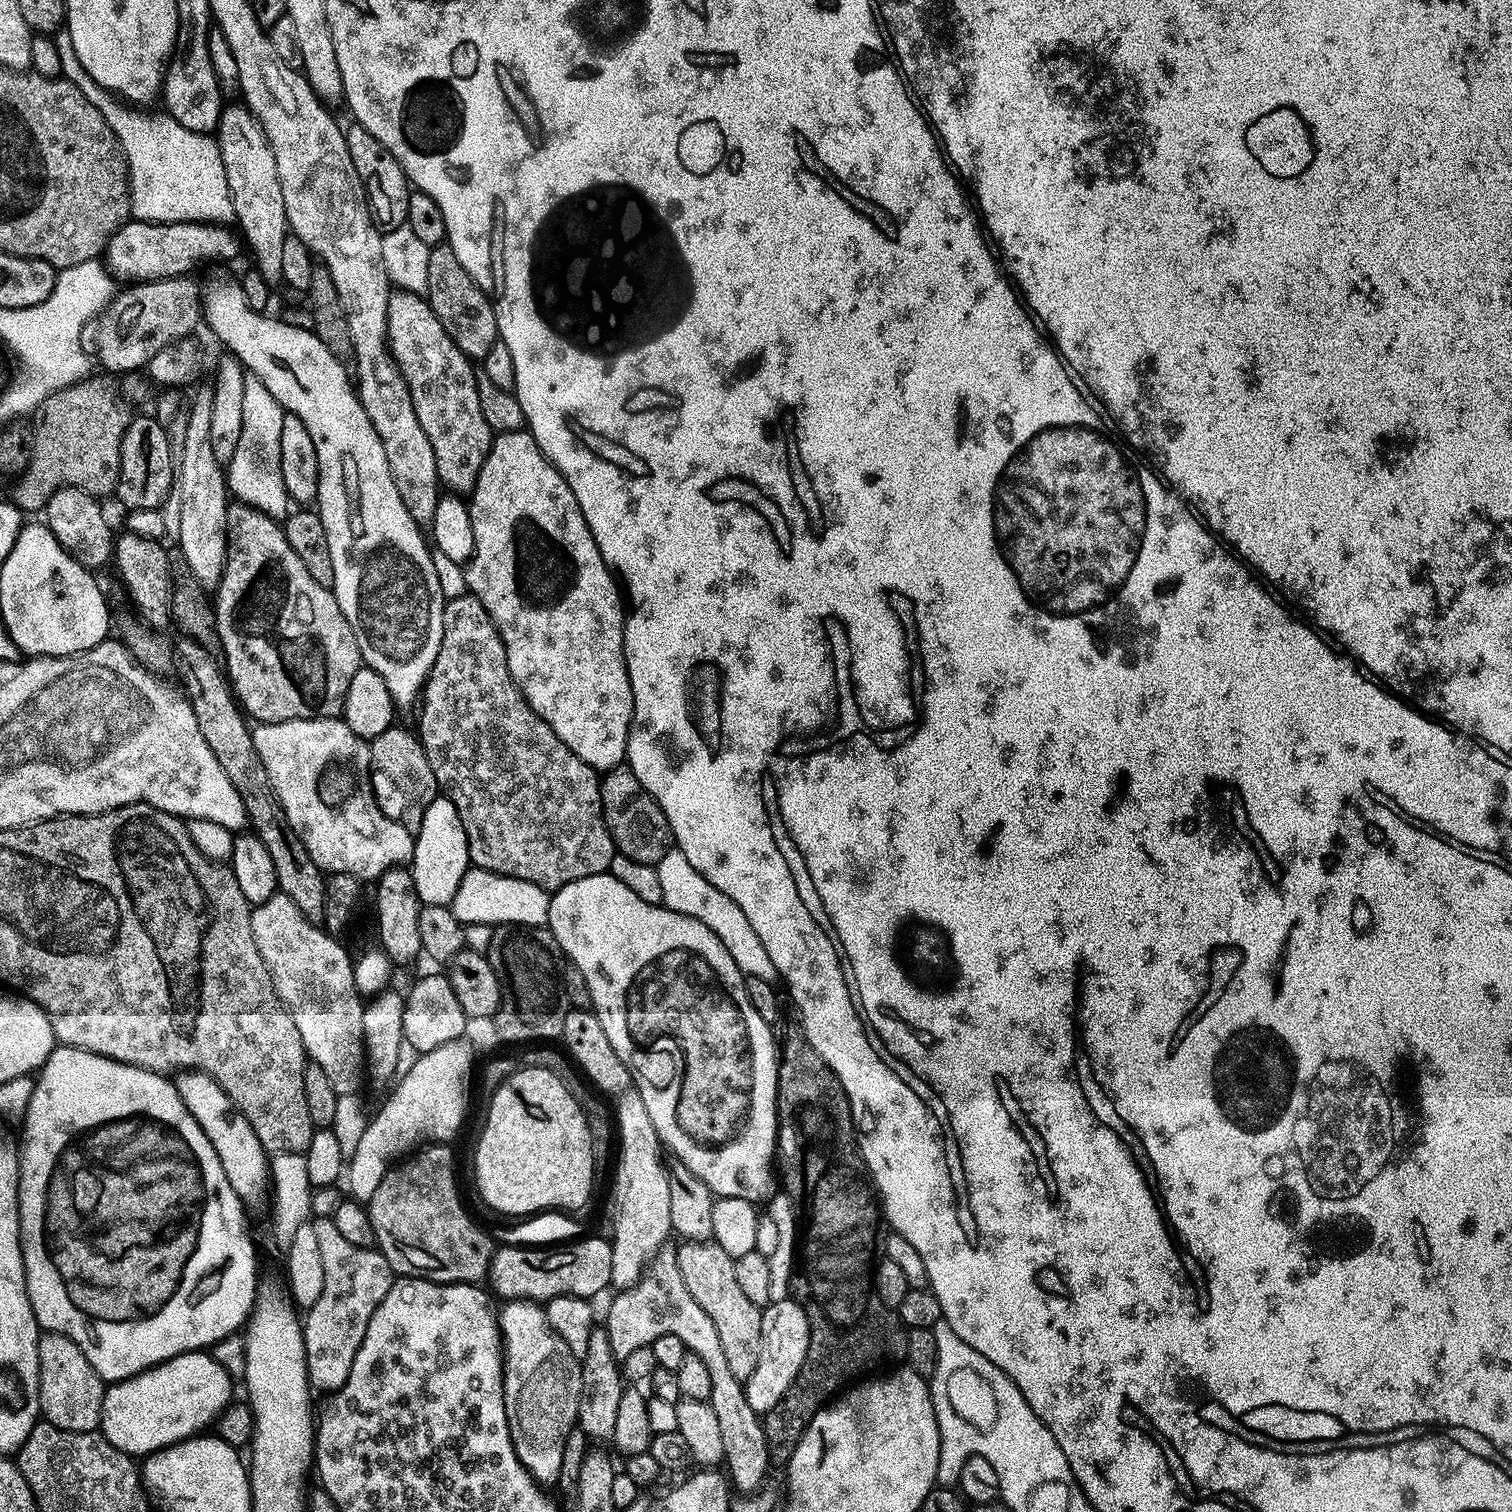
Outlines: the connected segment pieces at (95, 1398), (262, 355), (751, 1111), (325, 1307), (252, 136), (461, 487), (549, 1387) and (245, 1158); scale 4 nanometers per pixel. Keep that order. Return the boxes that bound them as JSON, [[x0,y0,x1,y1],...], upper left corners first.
[[38,1332,106,1432],[202,282,446,710],[547,874,779,1202],[302,1216,394,1394],[216,102,290,286],[420,380,494,494],[498,1300,582,1486],[175,1070,270,1202]]

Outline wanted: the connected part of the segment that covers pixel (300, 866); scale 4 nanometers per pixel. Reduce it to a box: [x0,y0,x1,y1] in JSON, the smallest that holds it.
[174,638,325,925]

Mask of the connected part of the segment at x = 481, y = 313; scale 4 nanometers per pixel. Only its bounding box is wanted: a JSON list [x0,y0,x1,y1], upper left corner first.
[426,242,500,362]

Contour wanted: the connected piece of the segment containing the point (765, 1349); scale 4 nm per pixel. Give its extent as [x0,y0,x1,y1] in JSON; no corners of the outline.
[743,1299,810,1414]

